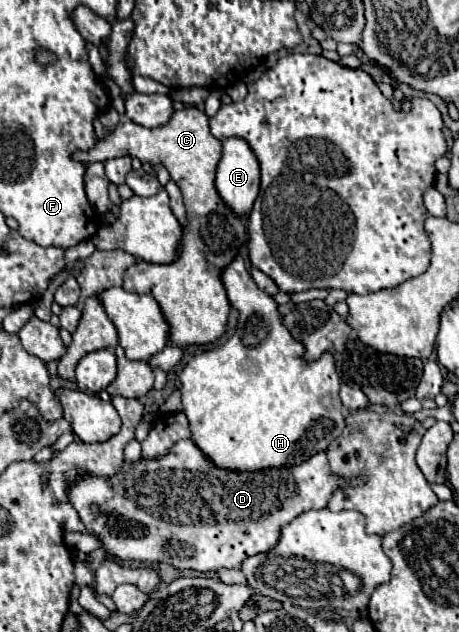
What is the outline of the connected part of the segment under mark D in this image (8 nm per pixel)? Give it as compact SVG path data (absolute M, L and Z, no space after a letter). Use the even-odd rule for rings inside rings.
M181 440L177 442L171 452L167 452L161 458L141 458L137 462L123 462L123 466L119 468L117 476L109 476L109 480L101 480L101 476L81 476L81 480L77 480L77 484L73 484L73 488L69 488L69 504L73 504L73 508L77 510L77 514L81 516L81 522L85 524L85 528L89 528L89 534L95 536L101 542L101 550L105 550L107 554L113 554L121 560L139 560L139 562L165 562L177 570L199 570L199 572L219 572L221 568L239 568L241 562L253 554L261 554L271 550L277 544L279 538L279 530L281 526L289 524L297 514L301 514L303 510L311 510L311 508L325 508L329 502L329 496L333 490L345 486L345 480L339 476L333 476L329 472L329 462L325 458L325 452L315 454L313 458L309 458L307 462L293 466L293 468L283 468L283 478L281 478L281 470L263 470L263 472L227 472L227 470L219 470L215 468L203 454L201 450L191 442L191 440ZM169 544L177 544L179 550L169 550Z

